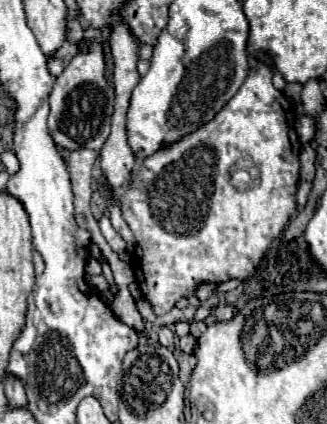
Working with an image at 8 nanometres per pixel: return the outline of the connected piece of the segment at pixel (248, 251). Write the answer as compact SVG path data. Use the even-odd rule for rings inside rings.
M258 63L250 69L246 81L242 83L242 87L238 89L238 93L226 103L226 107L206 125L202 125L198 131L182 137L180 141L172 143L172 145L166 145L162 147L160 151L156 151L152 157L144 159L138 175L134 177L134 181L130 181L126 187L122 187L122 191L118 193L118 203L120 203L120 209L122 209L122 217L124 221L128 223L128 227L132 229L134 233L134 239L136 239L136 259L138 259L138 267L144 271L144 273L138 273L138 283L140 283L140 291L144 295L144 299L152 305L154 309L154 315L164 315L168 313L174 303L182 297L192 297L196 293L196 289L202 285L202 283L224 283L232 277L238 277L238 279L246 279L254 267L260 263L264 251L270 247L270 243L274 239L278 239L286 227L286 223L290 221L290 213L296 211L296 181L298 181L298 155L300 155L300 141L296 137L296 131L294 131L294 125L288 117L288 105L282 107L282 93L272 85L272 71L264 65L264 63ZM242 153L248 153L252 157L252 163L258 167L260 171L260 177L256 181L254 187L246 189L246 191L238 191L230 185L230 167L236 165L236 161L242 157Z

